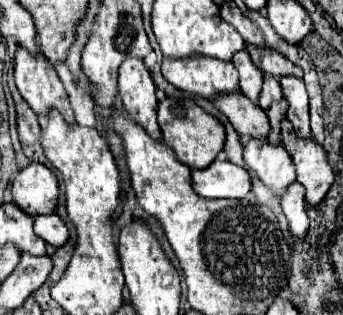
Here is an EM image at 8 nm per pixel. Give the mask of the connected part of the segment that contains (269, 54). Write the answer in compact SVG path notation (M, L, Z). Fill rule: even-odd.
M246 45L246 51L250 51L250 57L252 61L256 63L256 67L262 71L262 73L268 73L268 75L294 75L294 77L302 77L302 71L300 67L296 67L292 61L288 61L284 55L280 55L278 51L270 49L270 47L248 47Z

